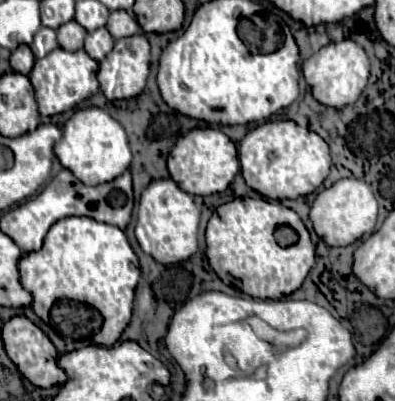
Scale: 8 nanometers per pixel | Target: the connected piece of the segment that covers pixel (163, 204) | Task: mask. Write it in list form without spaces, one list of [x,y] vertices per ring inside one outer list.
[[[173,179],[151,181],[149,187],[141,193],[135,236],[141,249],[155,261],[171,265],[189,259],[197,251],[197,227],[199,227],[197,205],[189,193],[181,191],[175,185]]]

